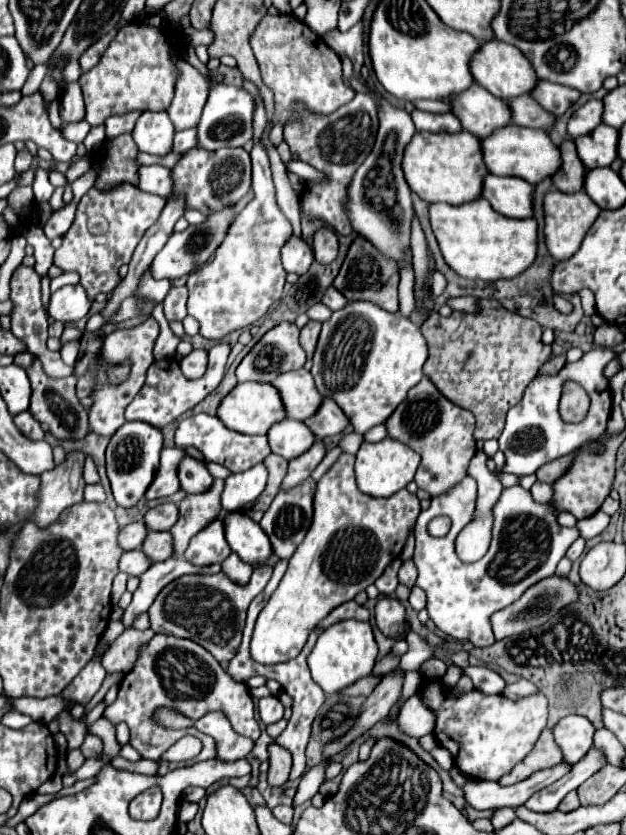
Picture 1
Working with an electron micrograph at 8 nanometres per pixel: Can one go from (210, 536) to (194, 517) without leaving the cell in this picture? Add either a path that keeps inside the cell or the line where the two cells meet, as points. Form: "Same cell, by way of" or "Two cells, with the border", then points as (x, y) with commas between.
Two cells, with the border (184, 556), (190, 540), (195, 535), (198, 535), (199, 531), (202, 531), (219, 518)

